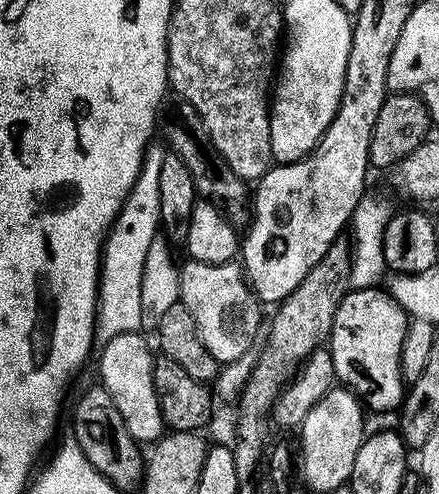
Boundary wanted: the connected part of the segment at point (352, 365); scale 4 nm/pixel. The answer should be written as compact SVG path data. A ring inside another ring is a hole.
M379 286L348 290L338 305L338 313L334 313L334 325L326 347L332 352L336 379L353 391L369 412L395 412L404 402L406 384L400 362L409 318L408 312Z

